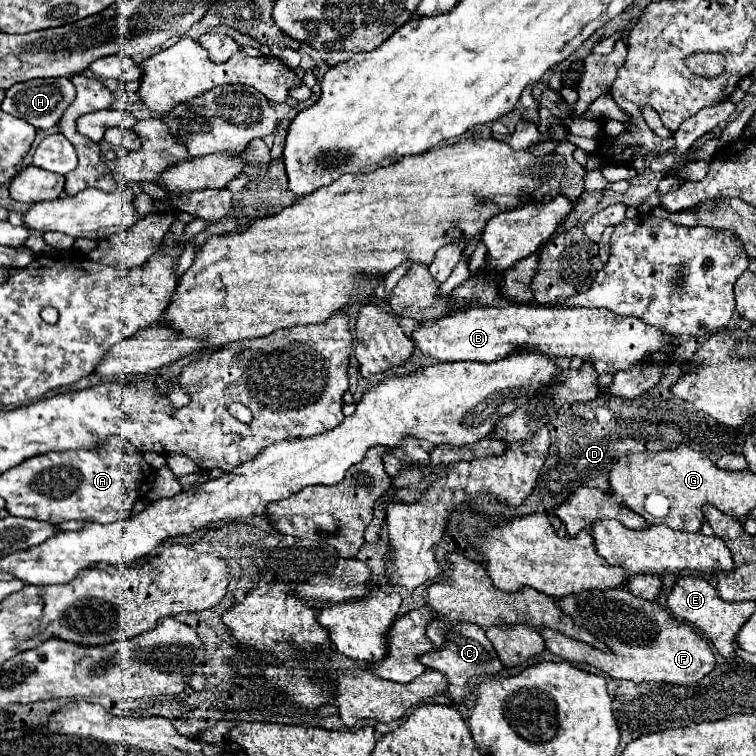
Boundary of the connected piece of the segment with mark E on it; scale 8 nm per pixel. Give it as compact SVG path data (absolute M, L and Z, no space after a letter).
M681 578L675 586L673 586L673 592L669 594L667 598L667 604L671 608L671 612L675 616L679 616L681 620L697 626L711 642L713 646L719 650L721 656L725 658L735 658L737 654L737 634L741 630L741 626L747 622L747 618L753 614L755 610L755 602L753 600L747 600L747 602L737 602L737 604L731 604L731 602L725 602L717 590L703 578Z

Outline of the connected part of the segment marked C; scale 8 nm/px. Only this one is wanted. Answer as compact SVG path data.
M453 626L453 630L447 634L447 646L443 646L439 650L433 650L429 654L423 654L419 660L427 668L439 670L447 676L447 680L449 680L449 690L447 692L459 704L463 704L463 700L465 700L465 690L467 690L467 684L471 682L471 678L493 676L493 674L499 674L503 670L503 664L499 662L495 648L487 640L485 632L479 630L477 626Z

